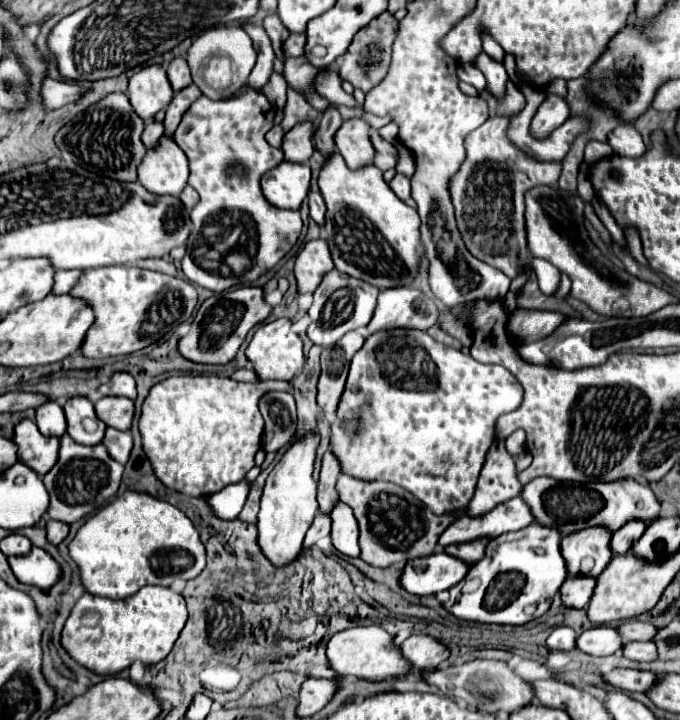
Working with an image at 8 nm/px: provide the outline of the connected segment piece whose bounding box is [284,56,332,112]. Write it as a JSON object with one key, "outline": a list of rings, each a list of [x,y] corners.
{"outline":[[[288,58],[284,64],[284,78],[288,82],[288,86],[292,90],[296,90],[298,94],[306,96],[308,102],[314,106],[314,110],[322,112],[328,106],[332,106],[332,102],[328,102],[324,96],[320,96],[312,86],[316,76],[322,72],[320,68],[314,68],[312,64],[308,64],[308,58]]]}

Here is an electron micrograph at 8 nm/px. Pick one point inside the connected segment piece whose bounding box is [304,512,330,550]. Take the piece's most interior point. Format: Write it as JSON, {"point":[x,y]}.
{"point":[320,527]}

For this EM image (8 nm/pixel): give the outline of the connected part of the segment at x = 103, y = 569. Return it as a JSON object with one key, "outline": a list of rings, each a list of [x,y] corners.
{"outline":[[[124,492],[122,496],[110,500],[96,514],[92,514],[68,544],[68,554],[80,570],[84,590],[92,596],[110,600],[124,600],[148,584],[170,586],[176,580],[192,580],[206,566],[206,550],[192,522],[172,504],[154,500],[142,492]]]}

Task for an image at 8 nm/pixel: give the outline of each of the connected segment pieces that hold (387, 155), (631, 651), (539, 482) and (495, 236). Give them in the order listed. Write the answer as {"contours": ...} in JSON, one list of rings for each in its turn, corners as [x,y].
{"contours":[[[[372,132],[372,144],[376,148],[376,158],[374,164],[384,172],[396,166],[398,162],[398,150],[394,148],[394,144],[386,142],[382,136],[378,136],[378,132]]],[[[626,642],[622,644],[622,656],[628,660],[636,660],[636,662],[652,662],[656,660],[658,652],[656,646],[652,642]]],[[[534,478],[530,480],[524,490],[522,498],[534,510],[534,522],[546,524],[550,528],[558,528],[562,536],[570,532],[578,532],[582,528],[590,528],[594,524],[606,524],[612,532],[622,528],[628,520],[656,520],[660,516],[660,502],[652,488],[636,482],[634,478],[622,478],[614,482],[560,482],[554,478]]],[[[508,116],[488,118],[480,128],[476,128],[466,138],[466,158],[458,172],[450,178],[448,190],[454,204],[454,214],[458,230],[468,252],[502,270],[508,278],[514,278],[528,262],[526,238],[520,238],[520,218],[524,214],[522,196],[538,184],[556,186],[562,164],[560,162],[540,162],[530,154],[514,146],[506,130],[510,126]]]]}

